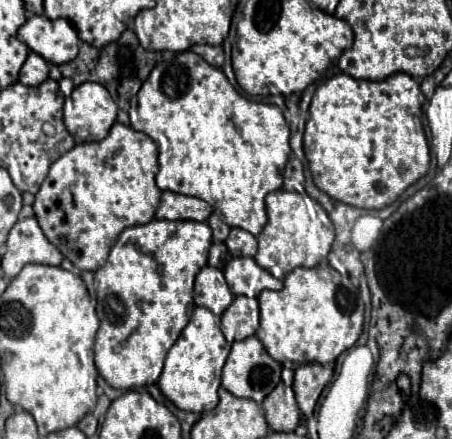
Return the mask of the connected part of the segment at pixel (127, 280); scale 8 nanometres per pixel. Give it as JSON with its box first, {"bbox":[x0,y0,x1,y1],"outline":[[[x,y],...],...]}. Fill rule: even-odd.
{"bbox":[95,220,211,390],"outline":[[[151,220],[119,234],[107,262],[95,272],[97,316],[101,320],[95,366],[111,388],[131,390],[157,382],[169,348],[195,308],[193,280],[207,264],[209,248],[211,228],[193,220]]]}

